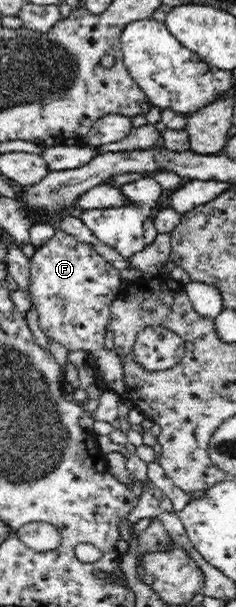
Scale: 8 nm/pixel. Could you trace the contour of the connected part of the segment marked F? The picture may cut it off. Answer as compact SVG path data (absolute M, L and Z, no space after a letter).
M57 229L55 235L46 244L37 247L31 257L28 291L46 337L65 346L68 352L83 350L85 362L95 371L94 380L100 388L125 396L121 359L113 348L104 348L106 328L111 318L110 303L120 294L122 280L120 271L96 253L92 245Z

